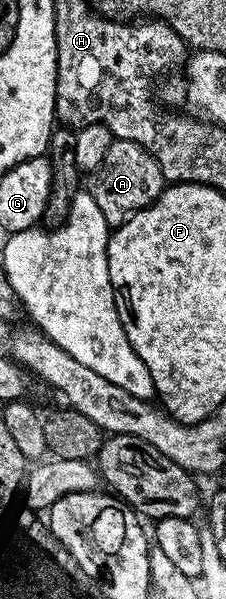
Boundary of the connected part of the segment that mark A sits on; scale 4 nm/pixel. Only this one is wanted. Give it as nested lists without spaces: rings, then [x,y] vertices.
[[[122,138],[116,139],[111,148],[107,148],[103,164],[92,171],[91,178],[93,183],[88,183],[88,192],[95,196],[95,204],[99,204],[99,212],[103,212],[103,220],[107,220],[110,228],[121,226],[131,216],[150,206],[165,191],[167,185],[156,160],[139,144]]]

